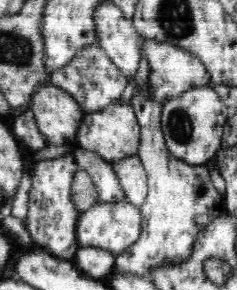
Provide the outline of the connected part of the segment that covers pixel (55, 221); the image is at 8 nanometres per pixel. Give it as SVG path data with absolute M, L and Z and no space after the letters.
M69 152L60 158L38 160L32 165L29 210L24 220L27 231L40 249L69 261L72 261L79 248L76 224L80 211L71 198L73 177L79 170L75 163L73 154Z

